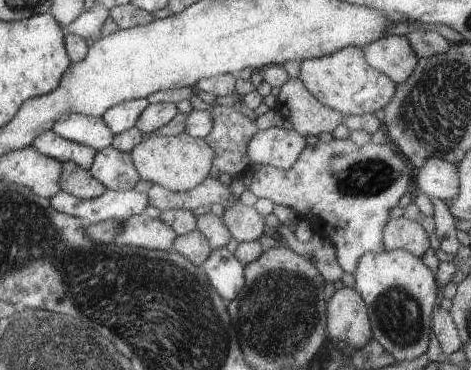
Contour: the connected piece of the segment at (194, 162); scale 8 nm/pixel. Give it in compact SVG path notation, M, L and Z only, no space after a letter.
M187 133L171 137L147 137L137 143L128 153L139 178L179 193L193 189L205 180L212 166L213 151L203 138L193 138Z

